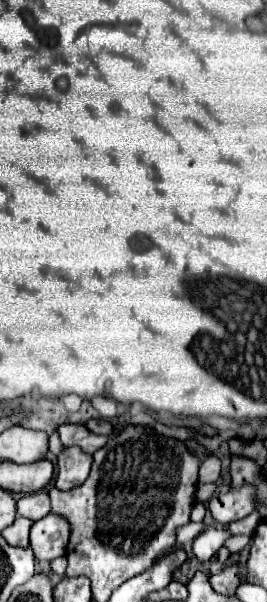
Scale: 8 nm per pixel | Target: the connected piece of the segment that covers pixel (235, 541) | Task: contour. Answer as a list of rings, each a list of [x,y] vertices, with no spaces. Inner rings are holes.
[[[232,536],[226,540],[224,548],[228,548],[230,554],[234,554],[234,552],[240,552],[248,544],[248,540],[250,540],[250,536]]]

